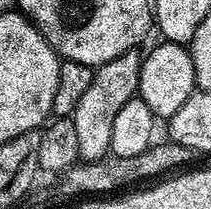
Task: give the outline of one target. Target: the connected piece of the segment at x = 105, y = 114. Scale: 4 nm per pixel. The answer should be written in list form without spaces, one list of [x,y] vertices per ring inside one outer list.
[[[134,50],[125,52],[119,58],[101,65],[94,71],[83,94],[73,105],[71,123],[77,143],[76,155],[82,161],[98,160],[109,152],[111,122],[115,120],[115,114],[119,114],[121,107],[129,100],[134,99],[137,78],[141,69],[141,58],[142,53]]]

